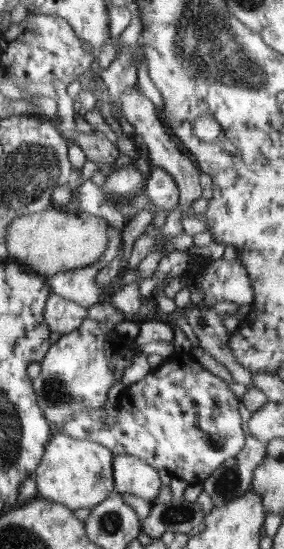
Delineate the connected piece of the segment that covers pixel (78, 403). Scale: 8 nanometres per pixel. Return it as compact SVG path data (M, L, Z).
M86 317L76 330L68 334L61 334L55 336L52 344L48 347L47 353L41 360L41 371L37 378L31 380L32 390L36 396L36 404L38 408L44 412L46 422L54 429L59 429L74 418L74 414L80 412L95 412L104 410L104 406L108 400L108 393L110 387L121 380L126 367L131 366L132 359L136 354L144 352L147 356L149 354L163 354L170 355L174 349L170 345L165 345L161 342L151 342L140 349L139 346L133 344L128 340L126 333L116 324L112 322L107 323L104 320L98 321Z

